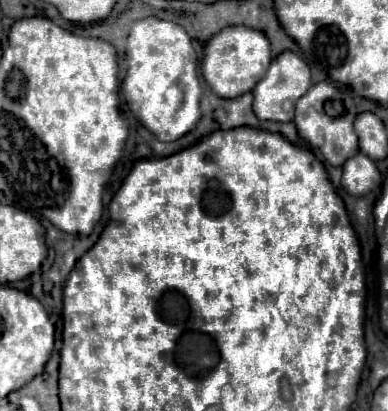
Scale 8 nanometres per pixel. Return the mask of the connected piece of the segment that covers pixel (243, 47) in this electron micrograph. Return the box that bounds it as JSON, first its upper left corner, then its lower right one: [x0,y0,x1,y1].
[202,25,272,99]

